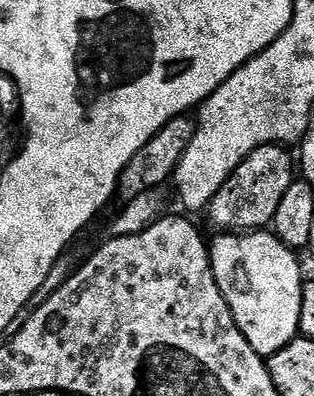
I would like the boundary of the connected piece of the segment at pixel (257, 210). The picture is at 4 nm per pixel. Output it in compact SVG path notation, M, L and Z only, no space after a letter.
M285 145L256 147L256 151L252 151L252 155L248 155L236 171L232 171L224 187L220 187L220 191L210 200L208 216L218 231L239 234L273 226L276 210L296 179L296 157L290 152Z

